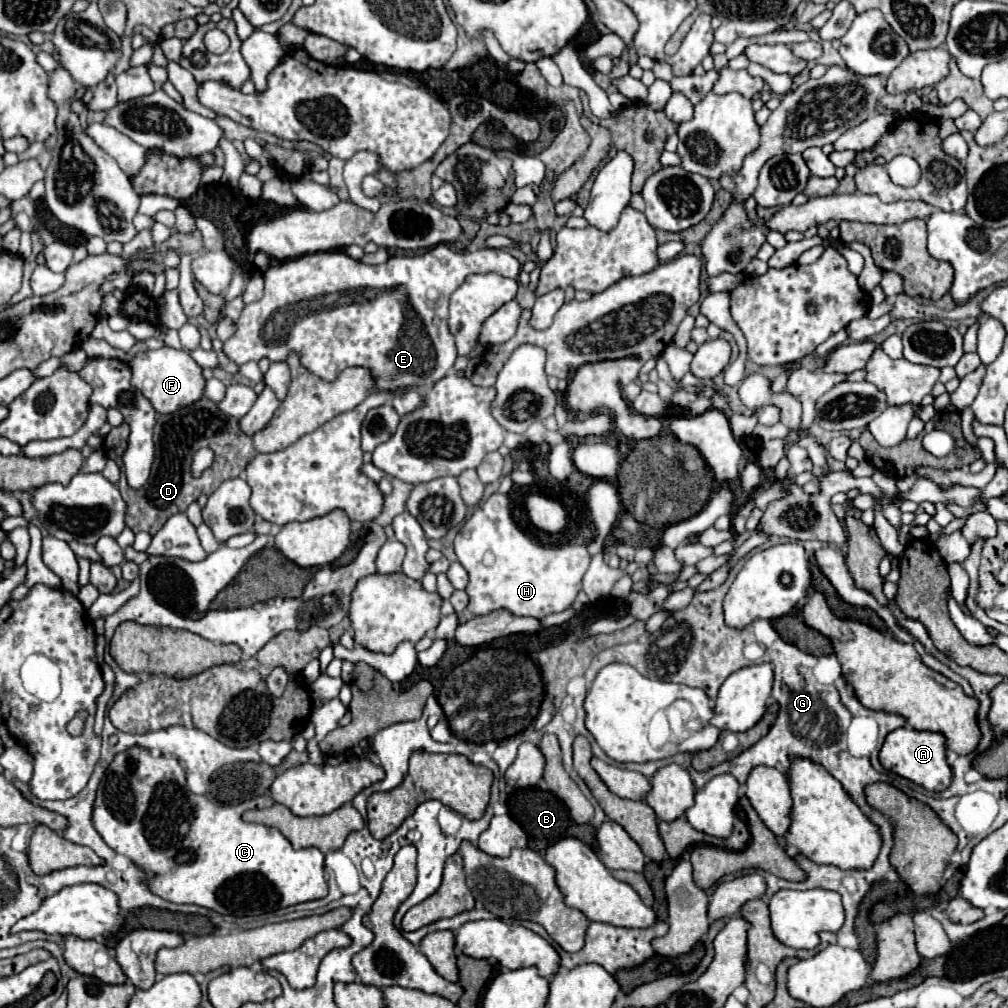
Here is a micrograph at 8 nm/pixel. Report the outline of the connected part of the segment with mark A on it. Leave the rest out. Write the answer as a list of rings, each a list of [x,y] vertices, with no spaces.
[[[910,726],[896,728],[896,732],[890,732],[882,744],[882,750],[878,754],[880,764],[886,770],[892,770],[894,774],[912,780],[914,784],[930,790],[930,792],[942,792],[950,786],[952,770],[946,762],[946,744],[944,736],[936,732],[918,732]]]

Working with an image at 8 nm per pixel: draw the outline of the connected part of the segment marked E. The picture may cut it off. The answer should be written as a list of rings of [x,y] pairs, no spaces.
[[[446,244],[434,246],[430,248],[426,254],[422,256],[392,256],[388,262],[378,264],[378,266],[370,266],[364,264],[360,260],[350,258],[348,254],[344,254],[342,250],[330,250],[330,252],[316,252],[316,254],[304,254],[300,258],[292,258],[286,264],[280,266],[270,266],[268,272],[264,274],[264,296],[258,302],[252,302],[248,306],[244,306],[240,320],[238,320],[238,328],[236,332],[224,342],[222,352],[236,364],[246,364],[250,360],[258,362],[260,358],[270,358],[272,362],[280,362],[286,360],[288,352],[298,352],[302,364],[316,376],[320,376],[322,380],[334,380],[344,368],[352,366],[352,364],[368,364],[368,368],[376,368],[376,376],[380,376],[380,388],[376,390],[396,390],[396,388],[430,388],[436,380],[440,380],[442,376],[446,376],[446,372],[454,366],[454,360],[458,356],[456,352],[456,342],[454,336],[448,328],[448,298],[450,294],[464,282],[466,276],[470,274],[486,274],[486,272],[496,272],[508,278],[516,278],[520,272],[520,264],[514,256],[510,256],[506,250],[494,250],[494,248],[484,248],[478,252],[454,252],[450,250]]]

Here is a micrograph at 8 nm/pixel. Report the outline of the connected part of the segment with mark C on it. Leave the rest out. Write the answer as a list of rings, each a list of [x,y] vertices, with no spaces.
[[[134,746],[114,756],[96,792],[92,808],[92,824],[96,832],[112,850],[128,856],[138,868],[150,874],[146,884],[152,894],[174,904],[196,904],[232,916],[258,916],[262,912],[318,900],[328,894],[328,884],[324,880],[324,854],[318,848],[294,850],[280,830],[244,822],[240,818],[248,808],[270,806],[270,798],[248,800],[238,806],[220,806],[206,796],[192,794],[184,782],[186,772],[176,758],[152,756],[146,748]]]

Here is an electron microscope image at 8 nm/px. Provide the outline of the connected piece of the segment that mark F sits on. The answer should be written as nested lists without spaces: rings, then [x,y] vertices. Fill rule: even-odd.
[[[162,346],[158,350],[142,352],[130,362],[130,370],[132,370],[132,384],[140,388],[144,396],[148,396],[148,400],[160,414],[176,412],[188,404],[194,404],[204,394],[206,380],[202,378],[202,368],[192,360],[192,356],[186,350]]]

